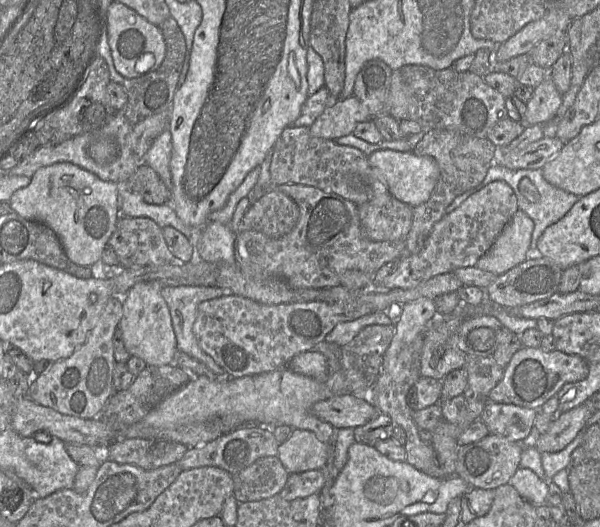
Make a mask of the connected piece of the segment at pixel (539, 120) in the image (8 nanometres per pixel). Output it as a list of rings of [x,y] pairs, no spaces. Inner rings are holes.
[[[548,71],[545,79],[534,88],[531,99],[526,102],[525,124],[533,126],[551,122],[561,103],[562,95],[556,89]]]

